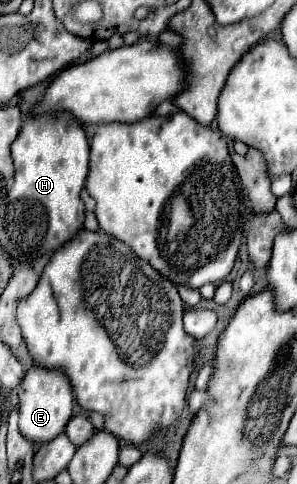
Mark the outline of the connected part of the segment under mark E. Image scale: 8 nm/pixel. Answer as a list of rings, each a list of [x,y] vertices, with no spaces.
[[[31,367],[19,385],[19,429],[35,443],[47,443],[63,433],[73,411],[73,389],[63,369]]]

